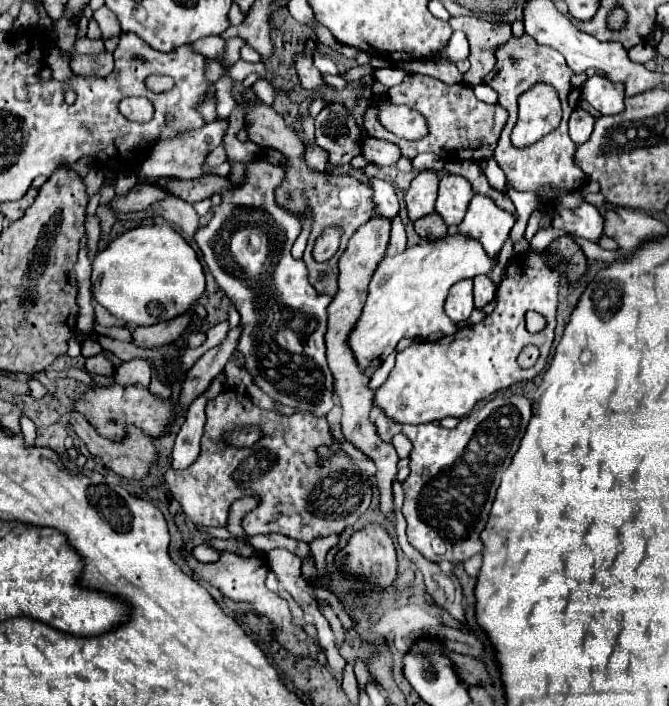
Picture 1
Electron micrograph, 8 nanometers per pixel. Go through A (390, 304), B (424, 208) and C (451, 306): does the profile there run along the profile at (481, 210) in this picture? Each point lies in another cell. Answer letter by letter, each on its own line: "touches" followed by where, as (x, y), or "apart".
A: touches (477, 241)
B: apart
C: apart

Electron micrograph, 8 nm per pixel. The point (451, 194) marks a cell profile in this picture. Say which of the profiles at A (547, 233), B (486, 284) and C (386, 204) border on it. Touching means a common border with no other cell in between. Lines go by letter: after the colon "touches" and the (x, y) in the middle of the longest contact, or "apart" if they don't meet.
A: apart
B: apart
C: apart

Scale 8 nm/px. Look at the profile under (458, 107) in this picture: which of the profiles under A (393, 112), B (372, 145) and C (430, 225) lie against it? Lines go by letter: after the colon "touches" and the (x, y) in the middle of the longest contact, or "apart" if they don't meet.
A: touches (413, 109)
B: touches (389, 141)
C: apart

